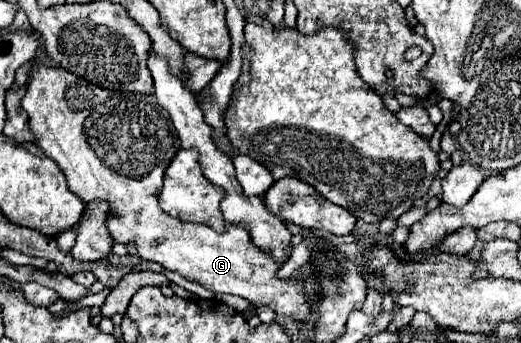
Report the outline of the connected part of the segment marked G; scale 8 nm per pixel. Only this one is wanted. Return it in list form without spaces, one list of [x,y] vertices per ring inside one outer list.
[[[33,65],[31,75],[33,79],[23,97],[23,109],[29,115],[29,127],[35,133],[37,145],[43,149],[45,155],[59,163],[67,177],[69,189],[85,203],[93,199],[109,201],[111,215],[107,219],[107,227],[115,241],[135,243],[137,255],[141,259],[159,263],[169,271],[177,271],[185,279],[197,281],[213,293],[239,295],[253,305],[269,305],[273,311],[293,315],[297,321],[307,319],[303,289],[297,289],[295,285],[291,287],[289,281],[275,279],[279,265],[251,243],[251,237],[243,227],[231,225],[225,233],[215,233],[207,225],[185,223],[169,217],[165,211],[159,209],[157,201],[163,185],[163,175],[175,153],[181,149],[181,141],[175,129],[171,129],[171,119],[167,117],[167,111],[155,101],[153,95],[111,93],[89,81],[83,81],[81,77],[65,69],[45,65]]]

